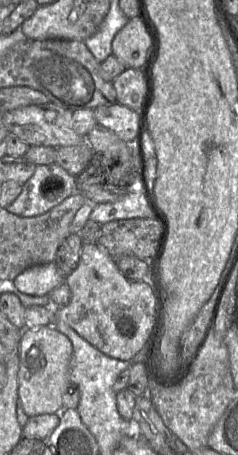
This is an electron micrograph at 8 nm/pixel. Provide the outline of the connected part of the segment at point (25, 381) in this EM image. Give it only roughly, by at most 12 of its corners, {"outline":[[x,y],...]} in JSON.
{"outline":[[23,330],[18,400],[27,417],[60,414],[71,341]]}

